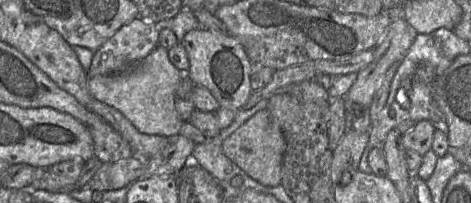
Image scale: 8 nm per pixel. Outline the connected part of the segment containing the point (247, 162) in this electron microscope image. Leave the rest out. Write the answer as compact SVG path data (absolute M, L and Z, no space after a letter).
M267 107L258 111L228 136L223 141L222 150L232 162L262 185L278 186L281 184L281 169L286 150L286 140L281 127L273 119Z

